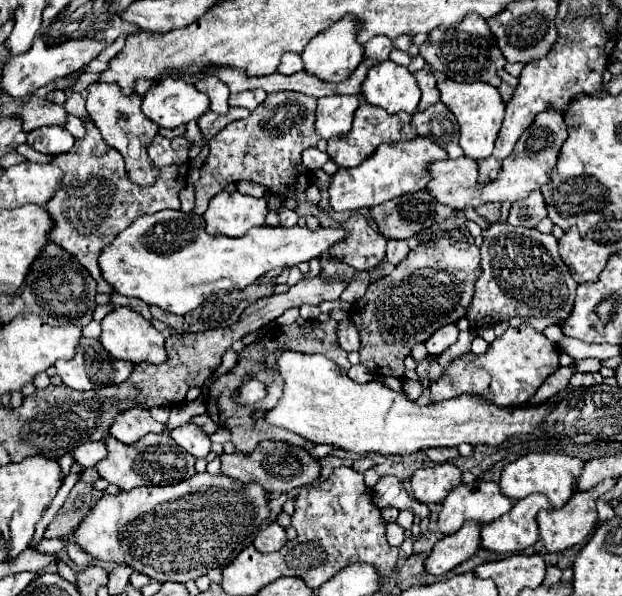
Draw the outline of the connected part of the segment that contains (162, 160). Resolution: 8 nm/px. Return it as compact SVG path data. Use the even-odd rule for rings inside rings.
M84 120L86 134L84 138L78 138L70 152L58 154L52 158L52 164L56 164L64 176L60 182L58 192L52 196L48 204L44 204L44 210L52 218L52 230L50 240L68 248L78 262L92 274L96 280L97 292L100 294L112 294L112 288L104 282L100 268L98 268L98 254L120 230L128 228L132 220L136 220L140 214L152 214L166 208L180 208L180 190L186 186L188 170L190 170L190 158L188 158L188 140L184 136L176 136L172 140L164 136L154 136L154 140L148 146L148 156L156 164L160 178L154 186L142 188L128 180L124 160L116 148L106 146L102 140L98 128L92 120Z

